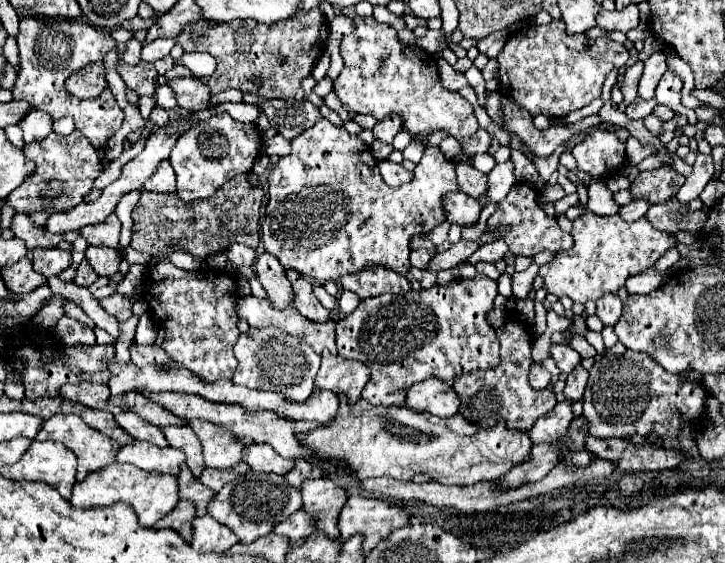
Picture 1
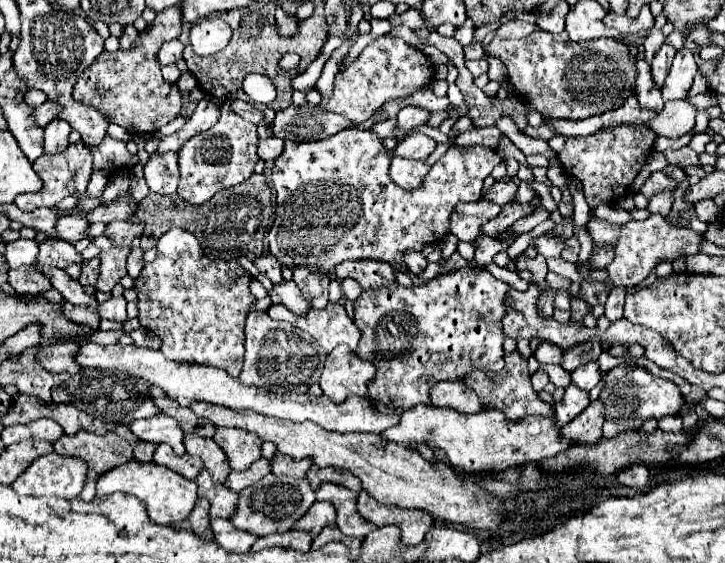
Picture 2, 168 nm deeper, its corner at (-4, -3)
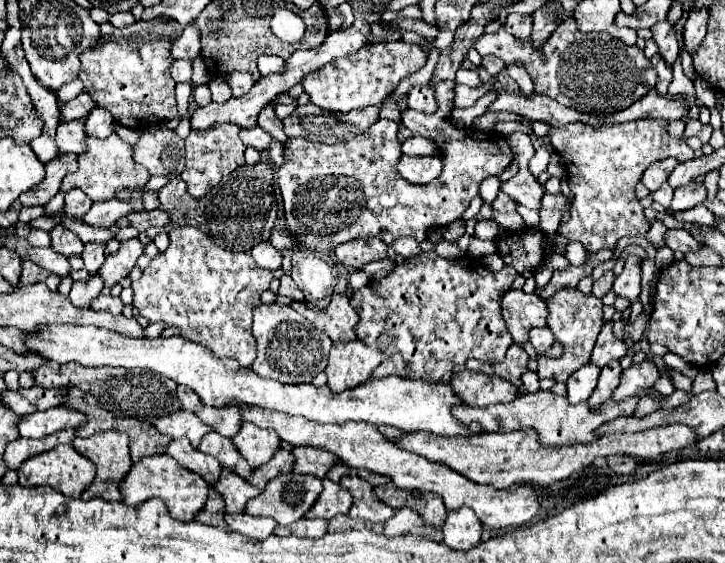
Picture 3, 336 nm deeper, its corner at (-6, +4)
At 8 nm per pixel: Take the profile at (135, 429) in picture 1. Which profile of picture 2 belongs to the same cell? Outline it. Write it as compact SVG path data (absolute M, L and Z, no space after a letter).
M166 414L146 418L146 420L136 420L136 422L130 424L130 430L132 430L132 434L136 434L142 440L158 442L158 444L162 444L162 442L170 444L176 454L186 452L186 448L184 448L184 432L180 430L178 422L174 422L174 418L170 418Z

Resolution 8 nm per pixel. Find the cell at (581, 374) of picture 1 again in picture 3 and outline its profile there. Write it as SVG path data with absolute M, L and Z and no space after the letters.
M604 323L602 331L596 339L596 345L592 349L590 363L596 367L606 367L610 361L622 359L626 355L626 351L628 351L626 343L612 335L612 323Z

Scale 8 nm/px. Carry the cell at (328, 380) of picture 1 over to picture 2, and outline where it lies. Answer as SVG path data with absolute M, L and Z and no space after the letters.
M338 346L327 356L320 388L326 396L330 396L330 400L344 402L350 394L366 396L366 386L374 374L376 368L372 362L360 360L348 346Z

